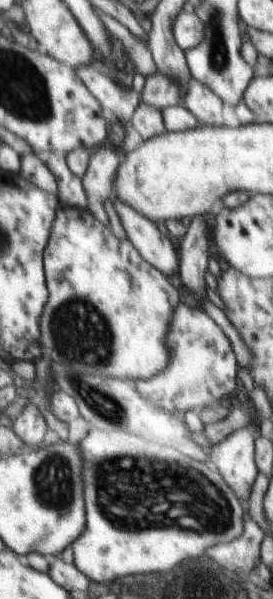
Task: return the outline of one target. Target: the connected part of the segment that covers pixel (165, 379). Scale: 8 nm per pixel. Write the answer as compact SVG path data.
M180 301L178 309L176 309L176 317L170 325L168 333L168 345L170 345L170 361L166 365L166 369L158 372L156 376L145 380L134 381L139 394L146 399L146 395L166 395L168 389L174 391L174 395L180 391L180 414L186 409L196 410L196 407L216 407L216 403L226 397L232 395L236 389L236 351L233 349L232 341L224 333L221 326L217 324L200 308L193 308L188 304Z

